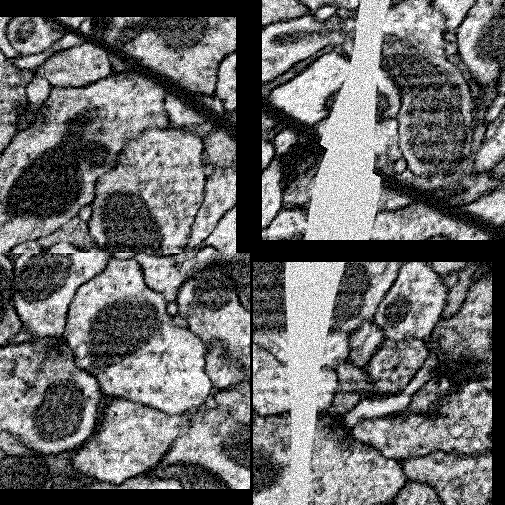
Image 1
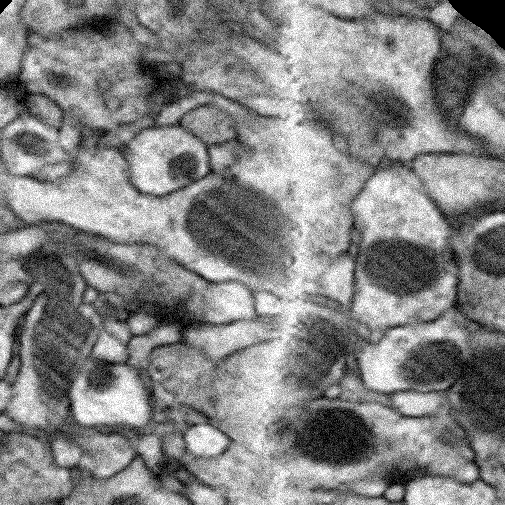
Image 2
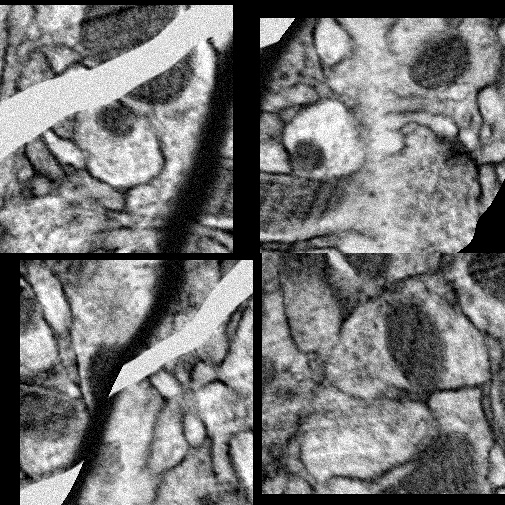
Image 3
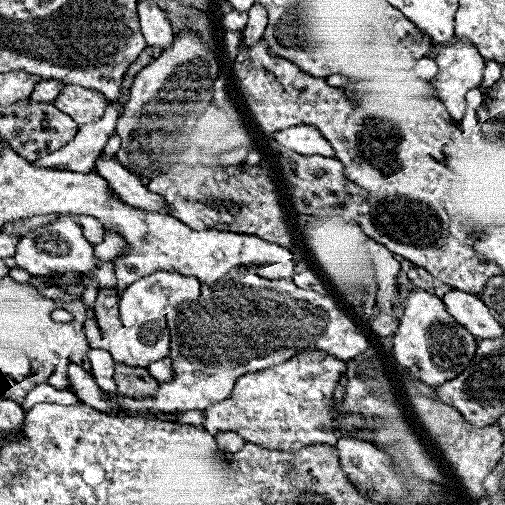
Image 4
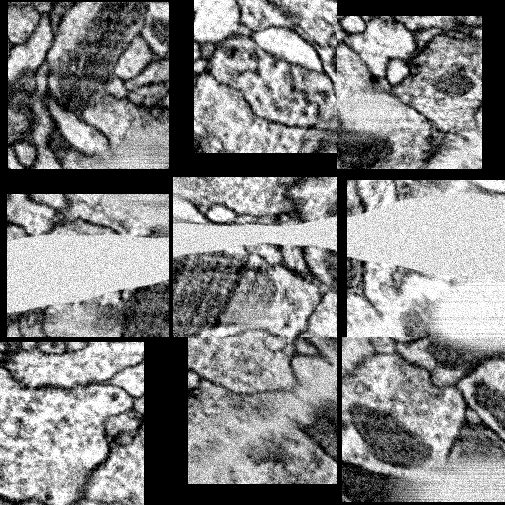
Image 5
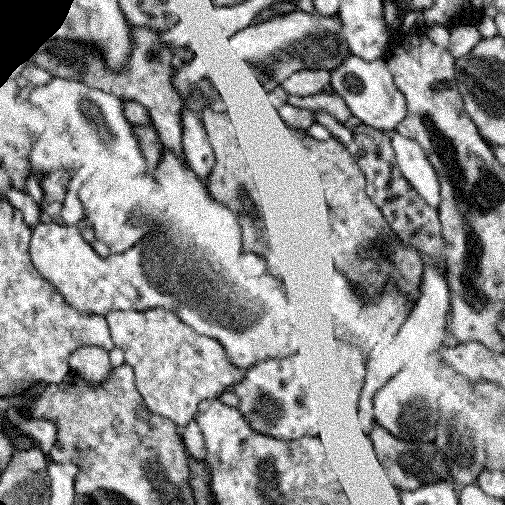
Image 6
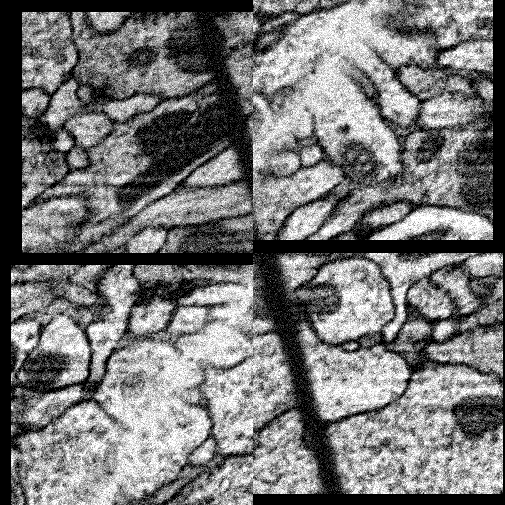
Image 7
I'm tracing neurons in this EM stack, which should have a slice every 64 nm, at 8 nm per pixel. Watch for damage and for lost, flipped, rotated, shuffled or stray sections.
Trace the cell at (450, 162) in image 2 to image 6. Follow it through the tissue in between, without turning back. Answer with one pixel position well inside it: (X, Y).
(193, 442)

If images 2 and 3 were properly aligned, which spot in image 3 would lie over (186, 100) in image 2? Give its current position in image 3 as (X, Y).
(43, 140)

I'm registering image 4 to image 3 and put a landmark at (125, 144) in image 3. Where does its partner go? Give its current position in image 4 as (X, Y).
(164, 304)

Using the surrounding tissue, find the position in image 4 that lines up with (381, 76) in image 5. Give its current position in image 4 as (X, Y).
(455, 115)

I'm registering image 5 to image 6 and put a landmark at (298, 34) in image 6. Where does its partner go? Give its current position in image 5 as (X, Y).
(97, 20)

